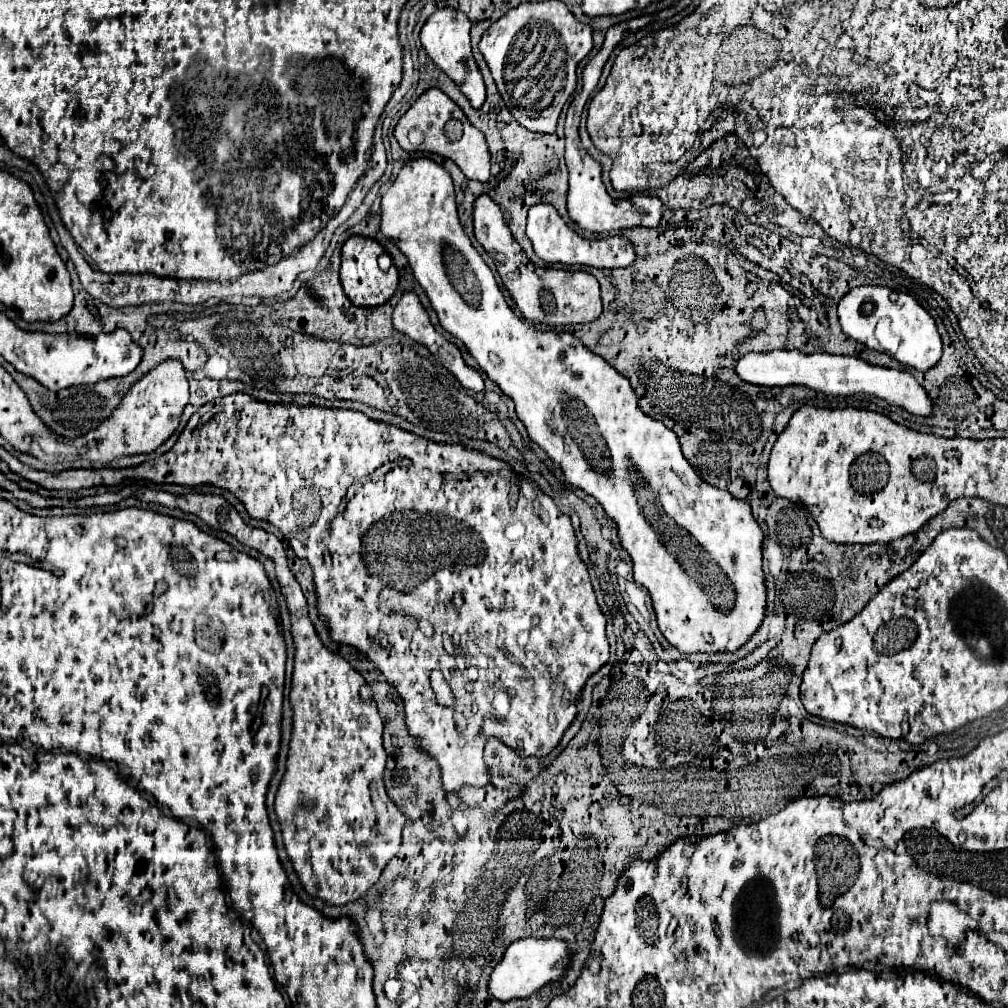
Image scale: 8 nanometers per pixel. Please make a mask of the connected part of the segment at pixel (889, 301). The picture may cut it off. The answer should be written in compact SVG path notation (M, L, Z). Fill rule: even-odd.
M856 286L838 302L838 320L846 336L862 342L866 348L894 355L900 364L926 372L940 360L942 340L934 318L904 292L884 286Z

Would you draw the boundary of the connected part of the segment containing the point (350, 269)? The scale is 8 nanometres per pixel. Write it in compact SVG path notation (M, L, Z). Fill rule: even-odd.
M350 236L346 244L341 248L340 282L350 298L352 304L356 306L382 306L392 298L392 294L398 288L398 270L396 266L390 266L386 272L380 270L378 266L378 256L384 252L382 244L366 238L366 236Z

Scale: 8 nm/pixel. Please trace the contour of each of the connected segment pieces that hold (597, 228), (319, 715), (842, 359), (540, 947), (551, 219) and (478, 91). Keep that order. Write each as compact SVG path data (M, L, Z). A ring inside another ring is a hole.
M580 112L574 118L566 118L566 164L570 172L570 182L568 182L568 214L570 218L582 228L590 232L612 232L612 230L622 230L622 228L634 228L634 226L646 226L654 228L658 226L662 218L662 202L658 196L644 194L636 196L636 200L614 200L608 196L604 184L602 184L602 166L596 162L588 152L584 150L578 134L578 124L580 124Z
M144 488L140 490L140 500L198 514L208 526L232 534L244 546L254 548L276 562L276 576L292 618L296 662L290 690L292 738L286 771L276 792L274 812L280 822L288 858L300 884L310 896L332 906L344 906L362 898L368 888L378 882L386 864L398 854L406 822L406 817L400 812L400 824L396 824L393 818L386 826L388 808L392 808L392 802L384 792L388 754L382 746L384 724L370 686L366 686L366 680L350 666L348 660L324 648L308 618L302 588L286 564L284 546L274 534L250 528L240 518L238 510L232 504L226 504L224 496L176 496L164 490ZM378 820L384 820L384 832L380 830L382 822Z
M774 350L774 352L750 352L742 356L736 364L736 372L742 380L760 386L808 386L812 390L834 394L834 396L850 396L850 394L870 394L886 400L888 404L900 406L912 414L930 416L932 400L926 390L908 374L892 368L882 368L864 362L856 356L834 356L834 354L804 354L800 350Z
M522 938L522 940L512 942L504 950L500 962L494 966L494 970L490 974L490 980L488 980L490 1000L508 1002L508 1000L516 1000L516 998L528 998L530 994L534 994L544 984L562 978L562 974L568 968L568 962L570 962L568 956L570 956L570 948L566 946L564 940Z
M536 204L528 212L526 234L534 246L536 256L544 262L560 262L560 264L586 264L596 268L626 268L636 260L634 244L628 238L600 238L600 240L584 240L574 230L566 226L566 222L558 216L556 208L550 204Z
M440 8L436 10L426 24L422 26L420 32L420 42L426 50L426 54L432 58L432 62L444 70L454 82L456 86L468 96L468 100L472 102L472 106L480 108L486 100L486 86L482 80L482 74L474 62L472 50L470 50L470 20L464 12L454 10L454 8Z

